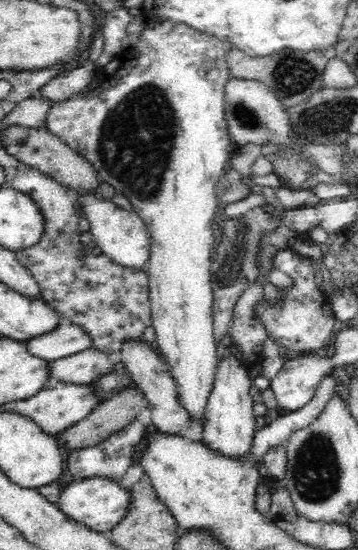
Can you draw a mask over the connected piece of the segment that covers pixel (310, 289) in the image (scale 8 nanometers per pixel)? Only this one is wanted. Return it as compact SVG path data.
M291 248L280 249L271 259L273 268L281 270L294 279L294 284L286 291L286 298L280 306L269 308L265 306L263 298L256 306L256 313L264 321L266 332L283 351L287 352L312 352L325 347L330 336L338 325L333 313L332 301L320 290L316 283L316 271L314 263Z

